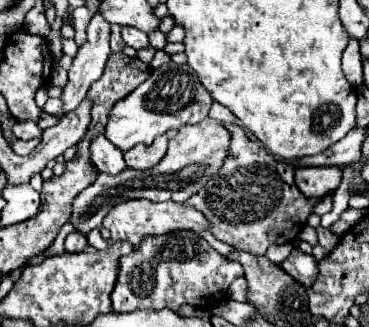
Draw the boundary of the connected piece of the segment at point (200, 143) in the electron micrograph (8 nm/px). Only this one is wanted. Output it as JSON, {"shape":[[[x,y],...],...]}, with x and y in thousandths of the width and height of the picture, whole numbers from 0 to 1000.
{"shape":[[[558,361],[526,385],[493,385],[482,410],[455,434],[455,465],[417,508],[412,520],[363,520],[341,514],[331,532],[298,538],[298,532],[266,532],[266,544],[201,606],[195,630],[195,661],[190,685],[222,709],[228,722],[244,716],[255,697],[266,697],[282,673],[282,661],[298,648],[304,630],[320,618],[363,612],[363,606],[396,606],[412,618],[499,618],[515,599],[526,599],[542,575],[558,569],[558,557],[596,520],[607,483],[618,477],[618,446],[623,446],[623,410],[612,391],[596,385],[580,361]]]}

